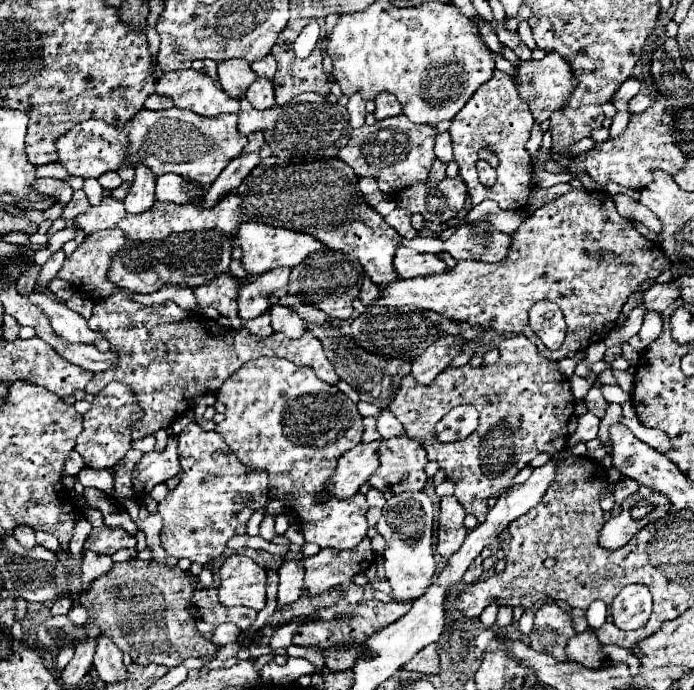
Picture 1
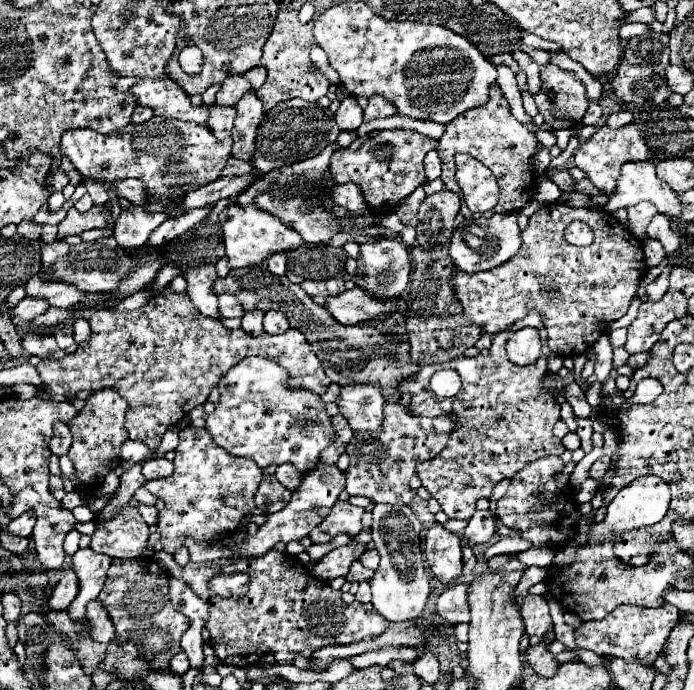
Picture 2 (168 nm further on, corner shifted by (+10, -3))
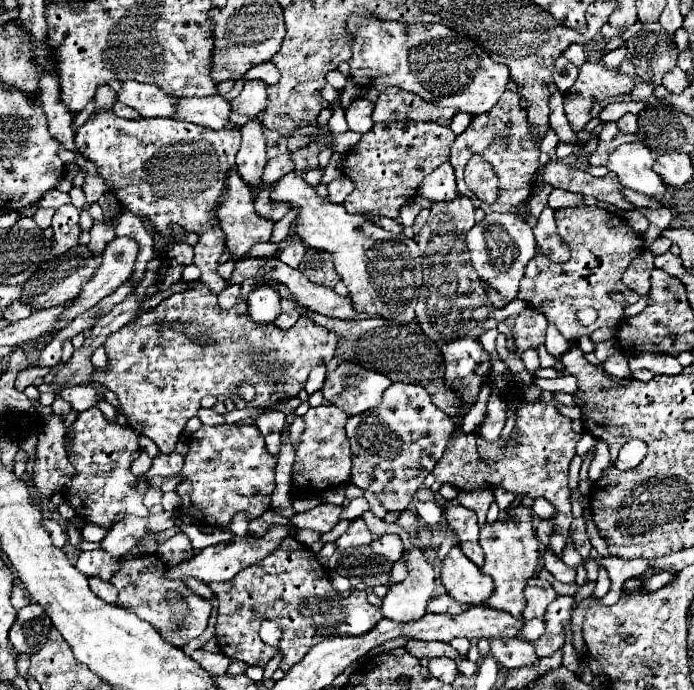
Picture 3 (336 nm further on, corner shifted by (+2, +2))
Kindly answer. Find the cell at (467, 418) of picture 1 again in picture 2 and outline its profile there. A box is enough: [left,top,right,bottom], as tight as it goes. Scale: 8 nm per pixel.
[346,403,456,505]

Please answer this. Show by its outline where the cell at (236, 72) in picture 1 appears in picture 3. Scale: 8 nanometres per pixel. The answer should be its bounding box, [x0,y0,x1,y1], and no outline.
[232,80,268,116]

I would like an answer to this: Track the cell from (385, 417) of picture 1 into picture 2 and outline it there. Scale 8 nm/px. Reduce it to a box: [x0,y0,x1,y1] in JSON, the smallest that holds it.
[336,385,384,431]

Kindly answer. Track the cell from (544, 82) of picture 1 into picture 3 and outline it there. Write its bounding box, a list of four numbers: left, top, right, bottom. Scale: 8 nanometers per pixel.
[568,62,636,132]

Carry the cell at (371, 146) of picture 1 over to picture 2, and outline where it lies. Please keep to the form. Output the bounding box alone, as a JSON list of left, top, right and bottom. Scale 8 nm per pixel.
[330,131,438,213]

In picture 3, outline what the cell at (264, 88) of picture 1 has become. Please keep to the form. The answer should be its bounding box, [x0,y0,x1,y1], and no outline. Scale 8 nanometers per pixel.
[236,120,268,198]

